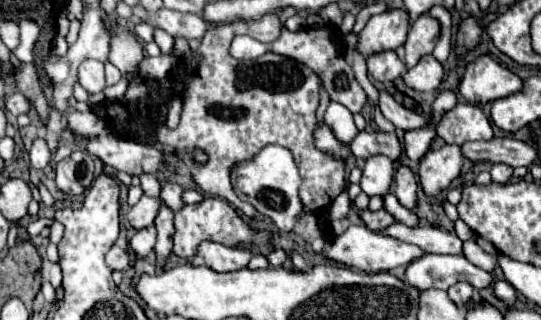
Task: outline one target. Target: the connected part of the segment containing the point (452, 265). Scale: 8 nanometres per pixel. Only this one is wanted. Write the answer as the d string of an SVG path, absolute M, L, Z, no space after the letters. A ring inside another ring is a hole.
M425 254L409 264L405 272L405 280L417 286L419 290L427 290L427 288L447 290L455 282L467 282L475 290L483 290L495 282L495 276L491 272L473 266L463 256Z

